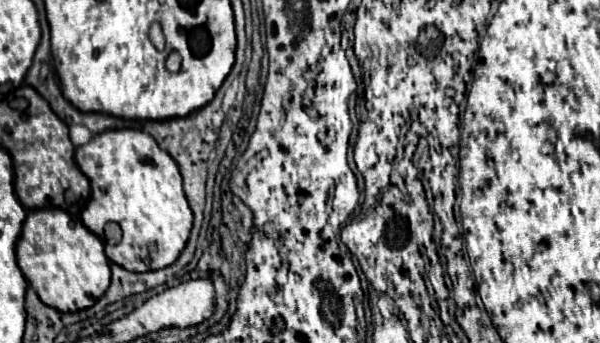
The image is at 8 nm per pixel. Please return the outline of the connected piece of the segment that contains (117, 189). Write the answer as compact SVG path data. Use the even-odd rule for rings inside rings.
M121 129L121 131L105 131L105 135L95 135L87 145L77 147L75 161L91 181L91 197L85 209L81 211L81 219L85 227L97 237L101 237L105 223L115 221L123 231L123 239L119 245L115 247L105 245L105 253L109 261L133 273L157 271L175 263L189 239L189 231L193 225L193 211L183 193L181 173L177 169L177 163L171 159L171 155L163 151L151 135L135 129Z

